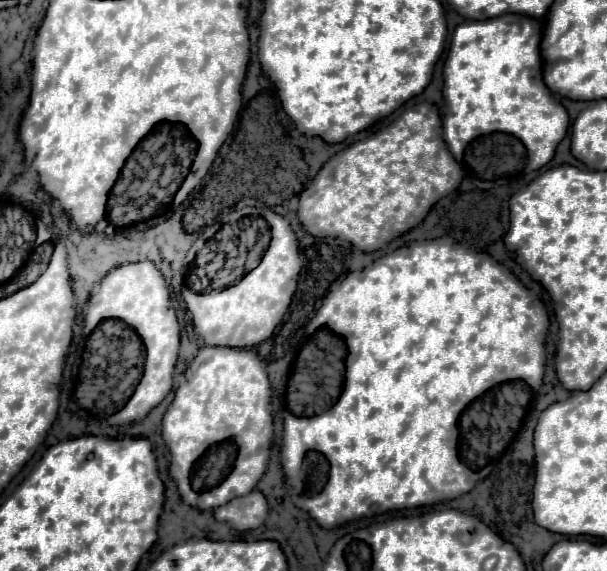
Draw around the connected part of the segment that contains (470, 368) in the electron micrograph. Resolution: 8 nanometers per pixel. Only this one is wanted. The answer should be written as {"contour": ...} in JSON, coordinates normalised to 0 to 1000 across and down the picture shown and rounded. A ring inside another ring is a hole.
{"contour":[[[708,419],[708,422],[685,422],[685,426],[662,429],[646,443],[619,454],[596,475],[570,480],[567,489],[549,499],[550,503],[542,506],[532,522],[527,539],[507,564],[504,583],[517,585],[524,573],[534,569],[570,594],[573,601],[570,671],[560,699],[544,720],[517,730],[488,730],[474,723],[468,734],[465,818],[474,835],[474,849],[488,870],[488,884],[507,895],[530,923],[547,926],[570,912],[626,902],[646,891],[675,891],[675,888],[692,888],[699,881],[715,884],[715,881],[741,877],[781,856],[781,849],[797,839],[801,821],[778,825],[768,811],[761,811],[755,793],[755,769],[758,769],[755,730],[774,702],[781,702],[787,692],[804,685],[811,674],[843,667],[843,664],[863,664],[876,681],[890,678],[900,650],[900,583],[906,573],[906,555],[896,531],[886,524],[886,517],[880,517],[870,503],[863,503],[840,471],[827,468],[811,447],[764,433],[748,419]]]}

